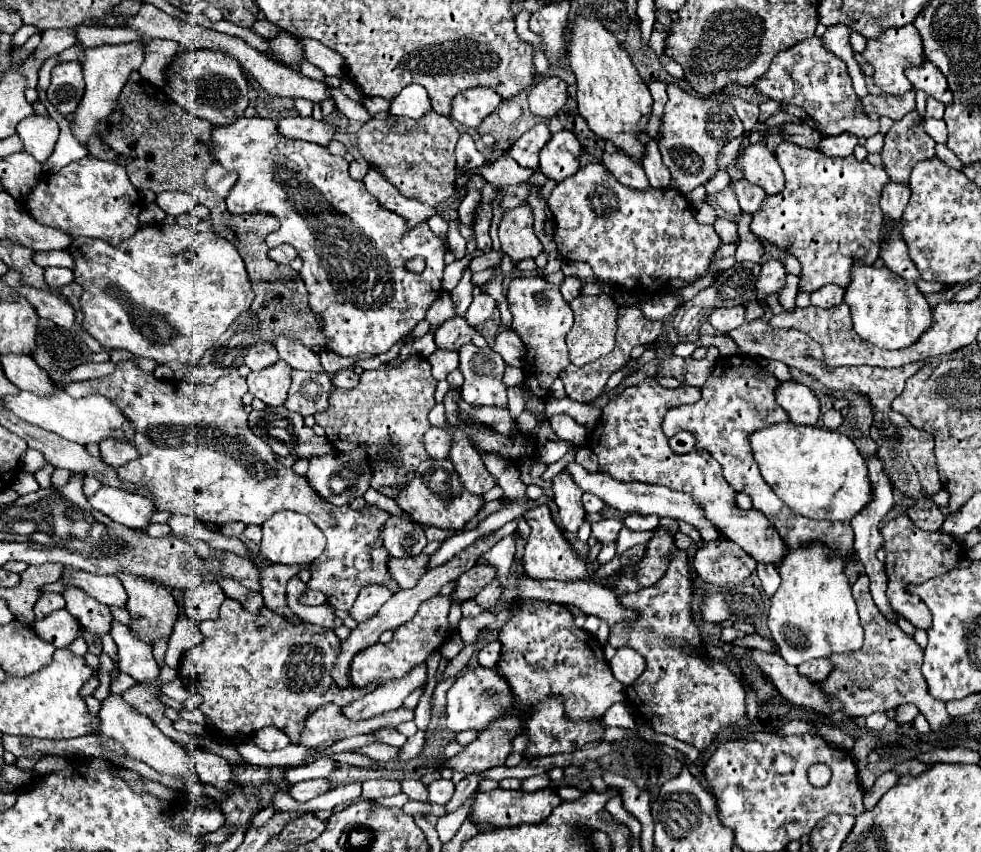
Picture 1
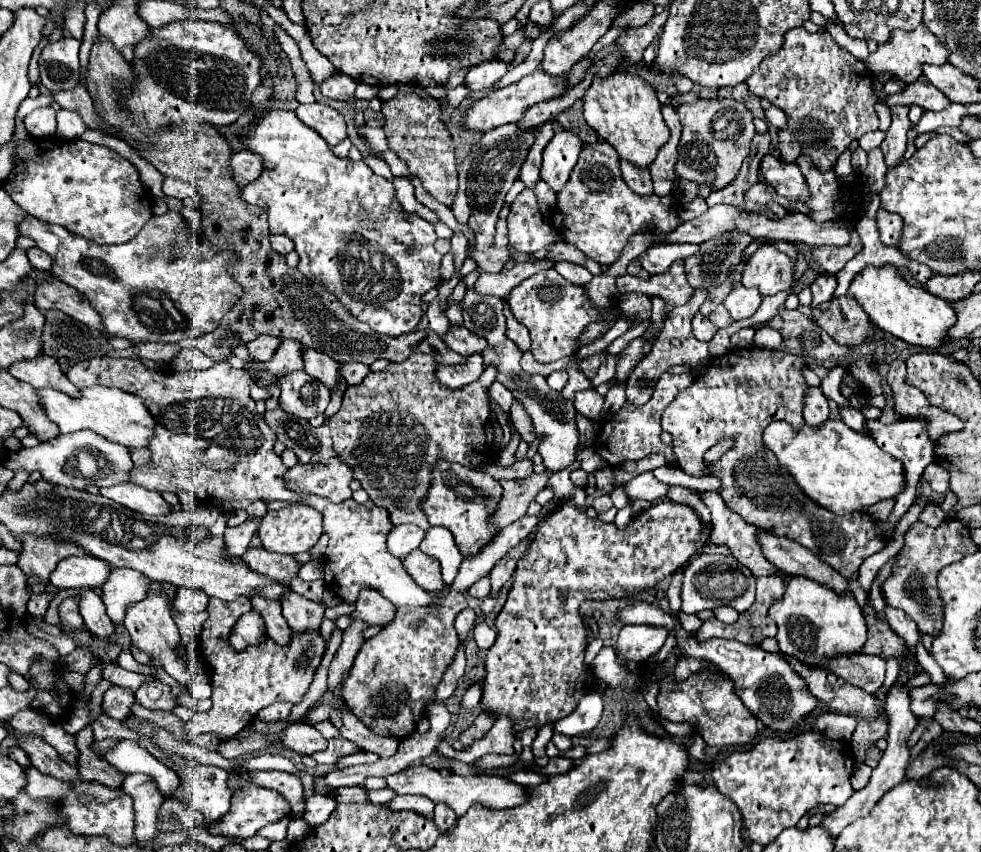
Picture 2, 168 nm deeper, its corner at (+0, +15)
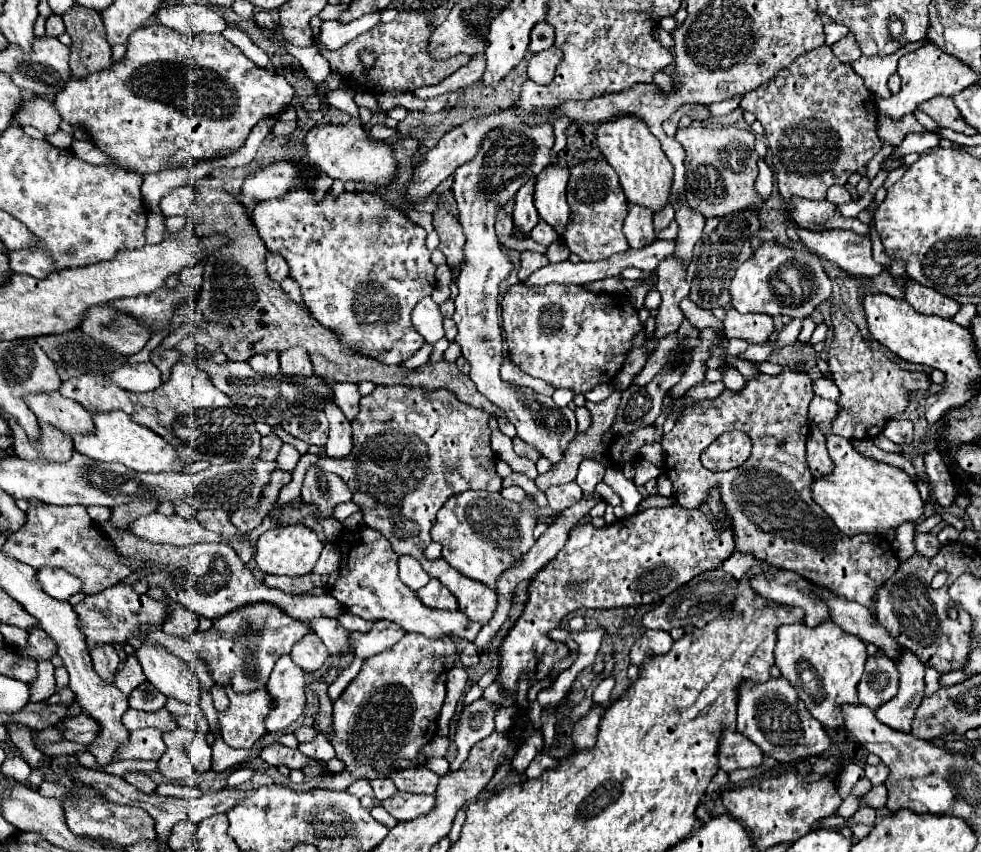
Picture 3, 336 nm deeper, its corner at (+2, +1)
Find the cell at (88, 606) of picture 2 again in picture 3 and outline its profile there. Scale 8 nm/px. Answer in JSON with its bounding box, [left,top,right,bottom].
[90,644,118,684]

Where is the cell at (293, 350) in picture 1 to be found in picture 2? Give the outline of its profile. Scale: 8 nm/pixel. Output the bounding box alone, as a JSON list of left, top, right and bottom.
[302,348,338,388]

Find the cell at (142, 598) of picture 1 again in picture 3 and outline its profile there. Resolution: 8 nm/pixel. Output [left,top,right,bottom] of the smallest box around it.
[136,644,200,704]

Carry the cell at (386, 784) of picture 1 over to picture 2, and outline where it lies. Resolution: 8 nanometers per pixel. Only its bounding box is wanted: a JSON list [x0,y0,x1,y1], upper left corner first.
[386,766,528,816]

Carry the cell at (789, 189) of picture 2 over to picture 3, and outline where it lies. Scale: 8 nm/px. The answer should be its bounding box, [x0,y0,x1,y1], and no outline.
[792,198,868,234]

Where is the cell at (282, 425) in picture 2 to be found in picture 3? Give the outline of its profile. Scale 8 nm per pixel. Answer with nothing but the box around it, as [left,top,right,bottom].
[302,464,352,518]

